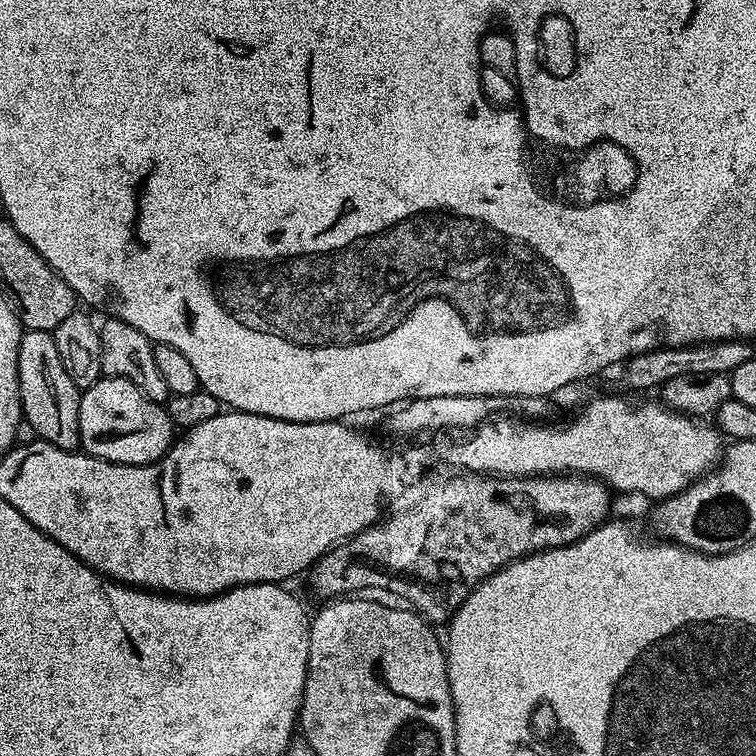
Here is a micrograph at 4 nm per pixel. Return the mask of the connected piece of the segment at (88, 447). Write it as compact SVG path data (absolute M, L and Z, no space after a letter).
M104 376L83 389L78 406L80 448L115 464L152 464L174 443L174 425L164 404L154 402L126 378Z

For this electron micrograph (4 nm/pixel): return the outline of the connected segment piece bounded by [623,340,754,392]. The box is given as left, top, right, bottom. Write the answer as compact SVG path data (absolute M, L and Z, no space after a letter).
M705 340L702 344L687 344L681 348L655 348L637 356L629 356L624 368L624 384L636 392L647 388L659 390L670 378L681 374L731 374L734 366L753 359L753 345L746 340Z

